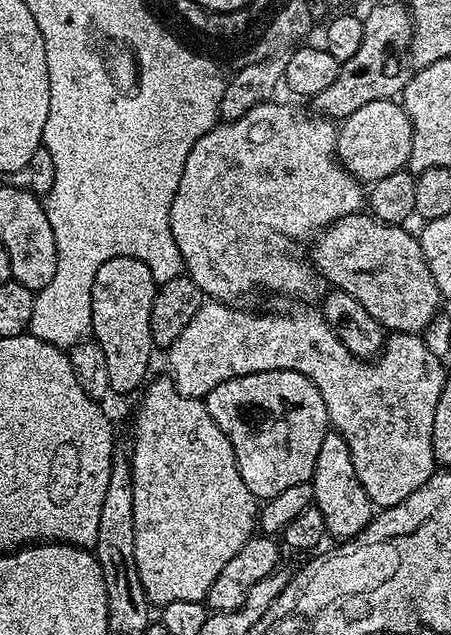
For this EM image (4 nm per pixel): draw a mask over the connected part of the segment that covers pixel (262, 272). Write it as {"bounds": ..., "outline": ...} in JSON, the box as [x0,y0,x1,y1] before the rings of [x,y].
{"bounds":[170,102,364,300],"outline":[[[265,102],[259,105],[258,110],[256,108],[246,110],[246,114],[242,114],[240,120],[225,120],[217,123],[215,128],[211,128],[209,132],[202,134],[202,138],[198,138],[198,142],[194,142],[190,154],[186,154],[186,166],[182,166],[182,179],[178,181],[178,190],[170,206],[170,230],[174,234],[174,242],[184,259],[184,272],[211,299],[214,297],[218,300],[232,300],[254,290],[270,290],[280,294],[306,293],[312,283],[318,280],[318,276],[313,265],[306,259],[305,249],[304,252],[300,249],[300,243],[308,239],[311,241],[334,221],[355,215],[364,204],[364,188],[361,181],[350,175],[336,158],[338,130],[335,123],[315,111],[307,112],[296,104],[272,103]]]}

